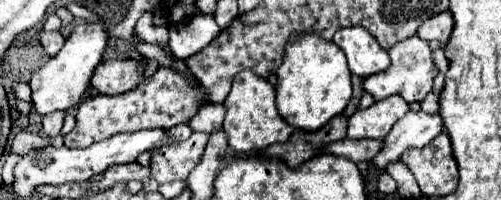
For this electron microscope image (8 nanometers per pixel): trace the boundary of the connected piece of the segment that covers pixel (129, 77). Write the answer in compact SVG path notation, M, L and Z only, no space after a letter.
M104 60L96 66L90 86L100 94L122 94L130 88L136 88L150 72L158 68L156 60Z

